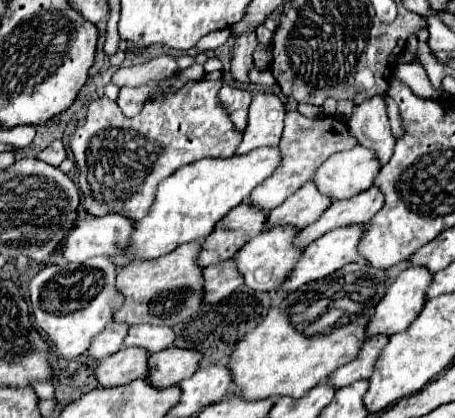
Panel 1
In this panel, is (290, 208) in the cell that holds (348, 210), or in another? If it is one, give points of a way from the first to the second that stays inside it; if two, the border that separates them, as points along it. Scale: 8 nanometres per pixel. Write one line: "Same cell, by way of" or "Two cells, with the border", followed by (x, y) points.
Two cells, with the border (299, 231), (318, 220), (331, 206), (331, 203)

